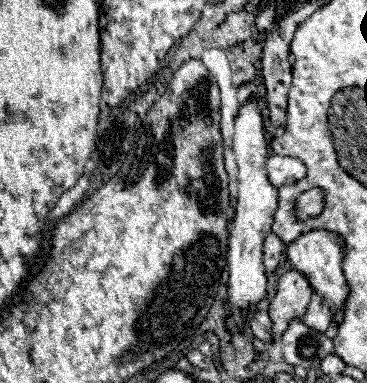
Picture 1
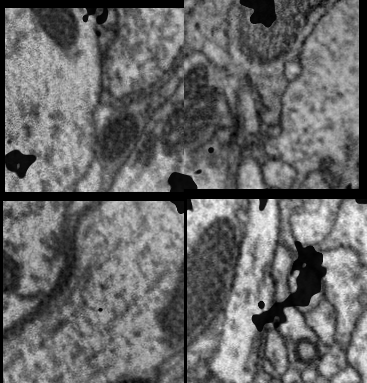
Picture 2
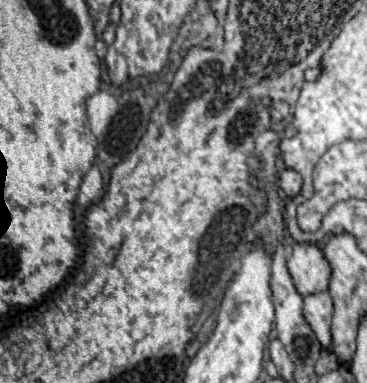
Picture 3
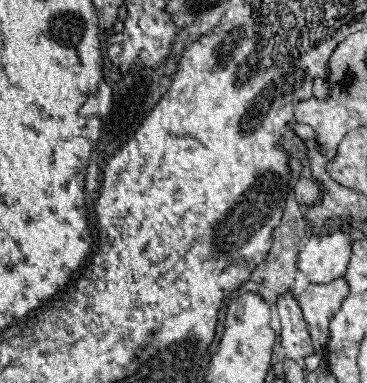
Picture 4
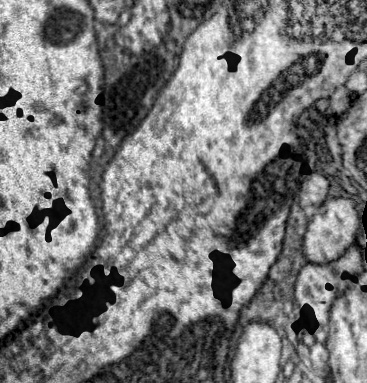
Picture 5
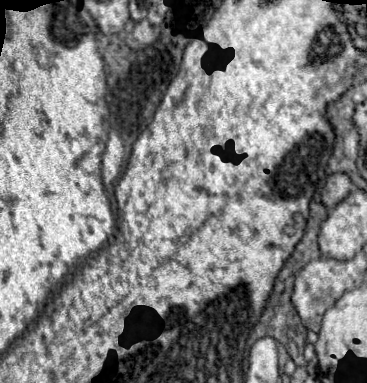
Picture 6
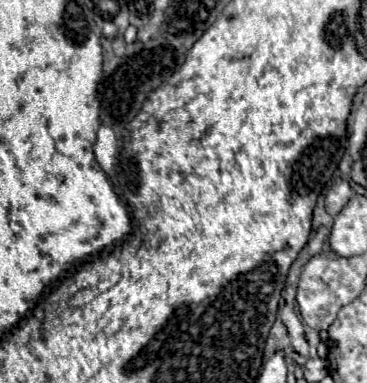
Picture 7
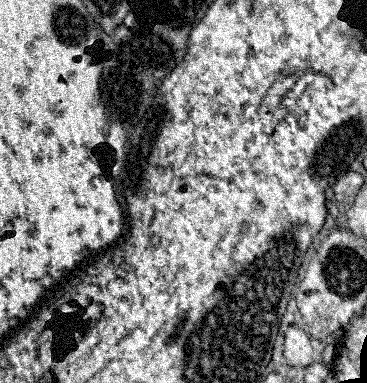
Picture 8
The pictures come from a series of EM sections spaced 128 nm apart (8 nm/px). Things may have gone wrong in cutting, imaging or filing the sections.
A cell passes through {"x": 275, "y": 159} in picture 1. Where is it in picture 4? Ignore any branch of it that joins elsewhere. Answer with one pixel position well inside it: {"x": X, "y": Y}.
{"x": 307, "y": 191}

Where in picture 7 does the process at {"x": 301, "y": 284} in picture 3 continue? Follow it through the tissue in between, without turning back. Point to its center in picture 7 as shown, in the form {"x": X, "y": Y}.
{"x": 361, "y": 224}

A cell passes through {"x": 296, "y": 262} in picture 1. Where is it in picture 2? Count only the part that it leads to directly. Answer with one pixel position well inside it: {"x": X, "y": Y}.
{"x": 348, "y": 284}

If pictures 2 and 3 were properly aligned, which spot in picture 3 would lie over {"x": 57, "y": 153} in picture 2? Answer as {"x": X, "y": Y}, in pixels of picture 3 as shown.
{"x": 54, "y": 150}

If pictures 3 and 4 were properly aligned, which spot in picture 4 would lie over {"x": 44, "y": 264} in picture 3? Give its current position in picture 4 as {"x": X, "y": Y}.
{"x": 44, "y": 268}

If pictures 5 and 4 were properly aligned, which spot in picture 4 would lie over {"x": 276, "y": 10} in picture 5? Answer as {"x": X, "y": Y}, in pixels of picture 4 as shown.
{"x": 275, "y": 9}

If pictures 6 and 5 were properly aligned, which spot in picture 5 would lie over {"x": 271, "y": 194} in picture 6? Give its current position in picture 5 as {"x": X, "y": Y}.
{"x": 265, "y": 200}

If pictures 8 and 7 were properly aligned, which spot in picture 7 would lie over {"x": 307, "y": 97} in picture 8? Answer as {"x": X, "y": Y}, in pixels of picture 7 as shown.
{"x": 306, "y": 97}

